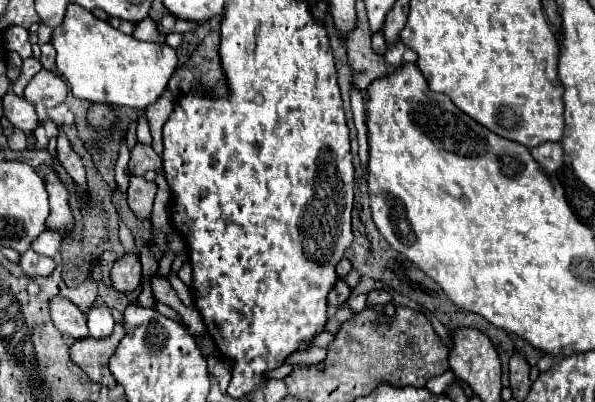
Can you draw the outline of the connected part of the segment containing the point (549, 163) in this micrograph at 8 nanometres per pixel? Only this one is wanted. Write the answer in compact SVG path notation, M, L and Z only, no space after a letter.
M544 142L540 146L536 146L534 150L530 150L534 160L542 166L544 172L548 174L554 174L560 166L562 166L562 158L564 158L564 150L560 144L550 144L550 142Z

